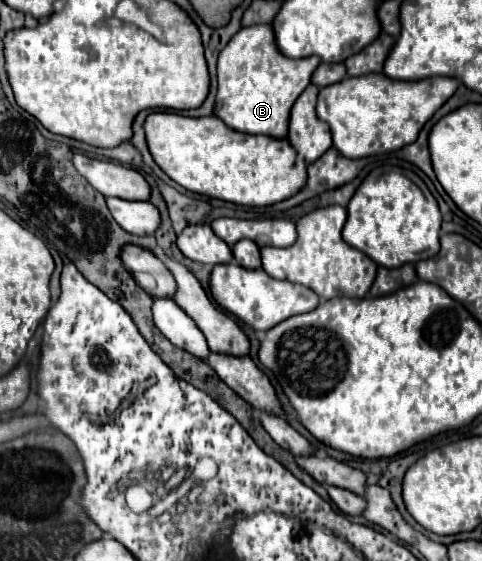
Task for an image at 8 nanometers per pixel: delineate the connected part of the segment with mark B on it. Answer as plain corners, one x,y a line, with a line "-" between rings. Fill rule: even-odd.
270,24
242,28
218,56
218,94
214,116
238,132
266,134
278,140
286,138
290,108
310,84
310,76
318,64
320,60
314,60
314,56
310,56
310,60
282,60
282,56
274,52

